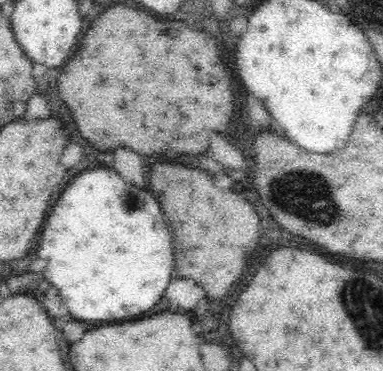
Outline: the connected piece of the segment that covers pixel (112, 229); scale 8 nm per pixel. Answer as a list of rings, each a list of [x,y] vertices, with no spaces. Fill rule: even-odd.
[[[95,165],[71,179],[55,201],[39,237],[39,259],[47,263],[45,279],[59,289],[59,297],[73,319],[89,323],[121,321],[147,313],[161,301],[173,271],[173,235],[151,191],[125,183],[111,167]]]

